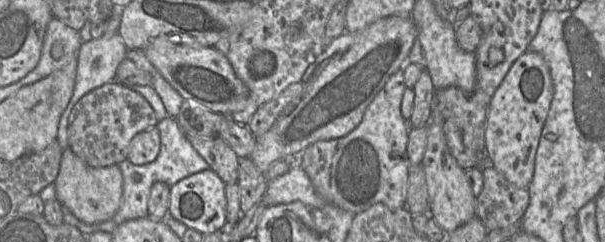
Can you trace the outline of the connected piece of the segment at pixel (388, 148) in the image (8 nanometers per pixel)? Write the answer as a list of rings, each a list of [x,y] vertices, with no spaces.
[[[403,69],[394,73],[366,108],[361,123],[344,137],[309,145],[297,162],[309,177],[315,191],[327,202],[355,215],[372,205],[383,203],[390,209],[406,207],[409,169],[407,157],[408,121],[402,116],[401,103],[406,89]]]

